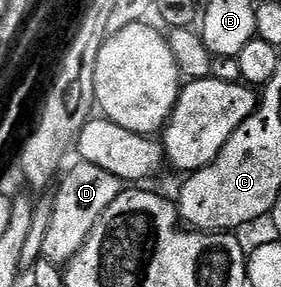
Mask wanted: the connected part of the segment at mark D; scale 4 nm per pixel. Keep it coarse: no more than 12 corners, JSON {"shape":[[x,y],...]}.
{"shape":[[81,161],[59,179],[43,257],[83,250],[122,182]]}

